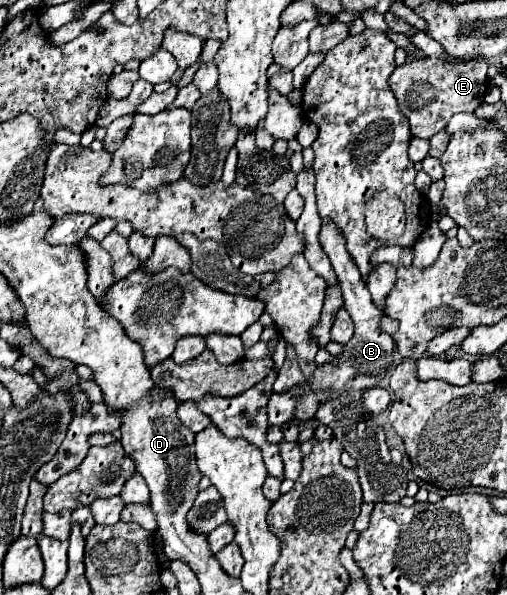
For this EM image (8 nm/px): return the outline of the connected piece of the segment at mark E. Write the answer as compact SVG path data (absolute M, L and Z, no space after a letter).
M438 57L410 59L402 67L396 67L390 77L390 89L398 99L400 111L406 113L406 119L410 121L412 135L430 139L434 133L442 131L448 125L452 115L462 111L472 113L478 103L482 103L488 89L486 71L486 61L446 61Z

